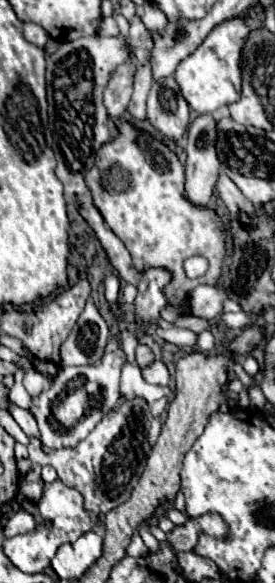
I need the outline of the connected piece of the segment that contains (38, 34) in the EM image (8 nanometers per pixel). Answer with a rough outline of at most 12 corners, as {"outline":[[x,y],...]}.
{"outline":[[24,23],[26,41],[40,45],[50,39],[40,25]]}

